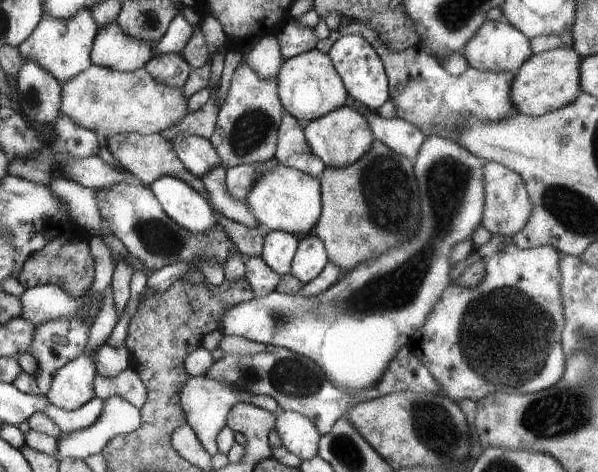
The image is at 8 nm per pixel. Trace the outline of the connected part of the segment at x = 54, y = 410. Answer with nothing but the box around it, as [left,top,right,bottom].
[42,396,105,435]

